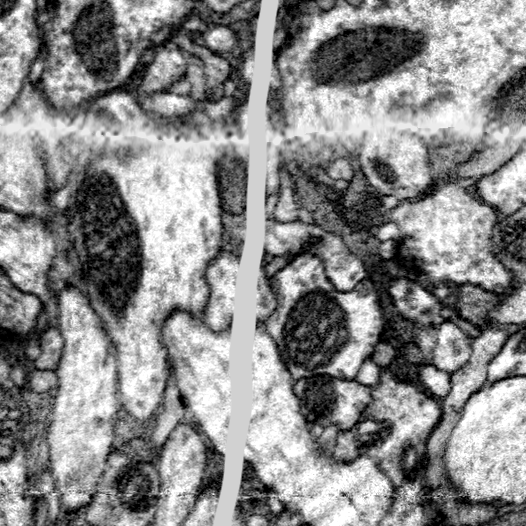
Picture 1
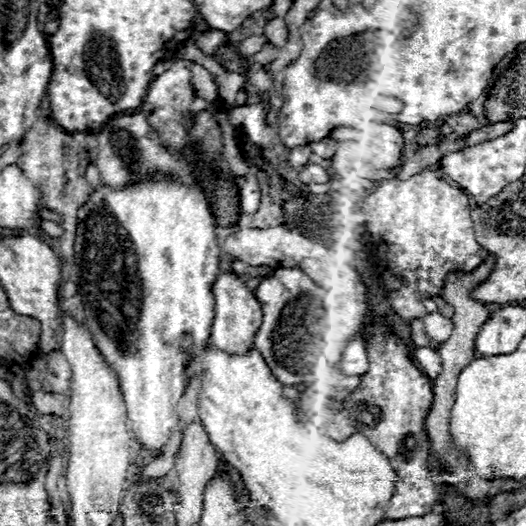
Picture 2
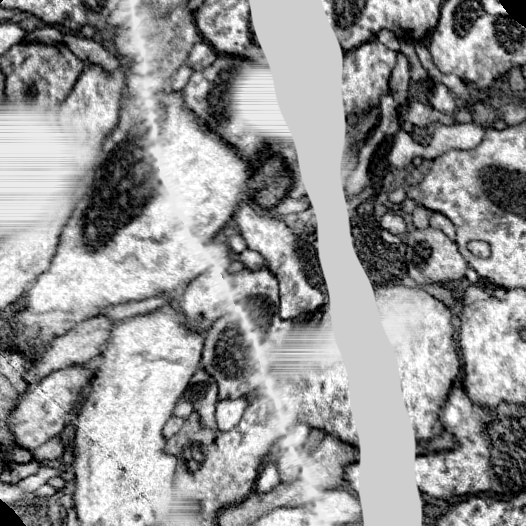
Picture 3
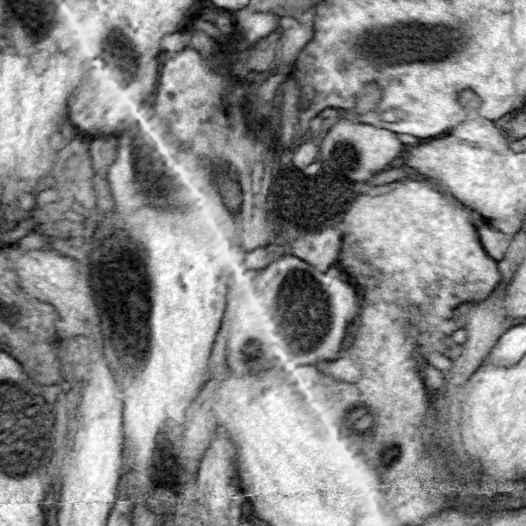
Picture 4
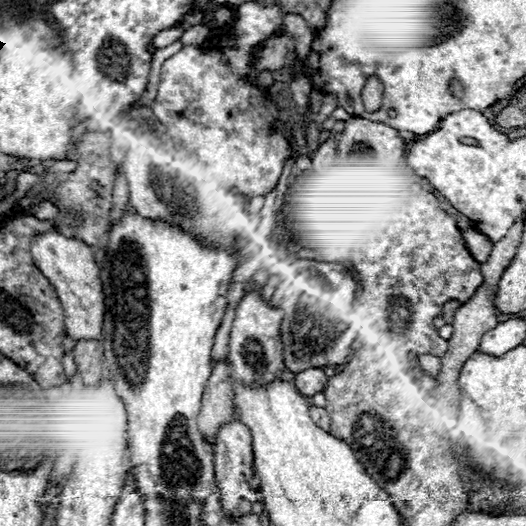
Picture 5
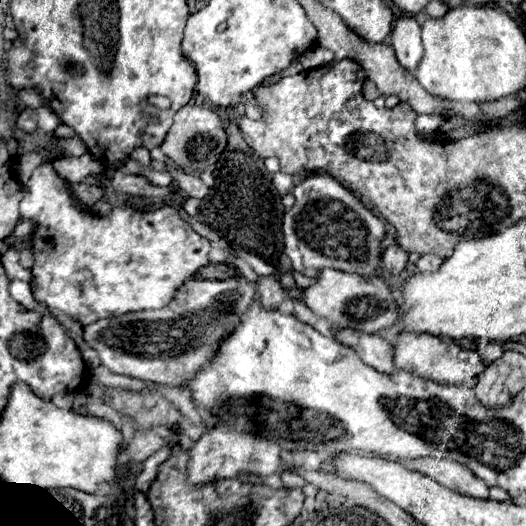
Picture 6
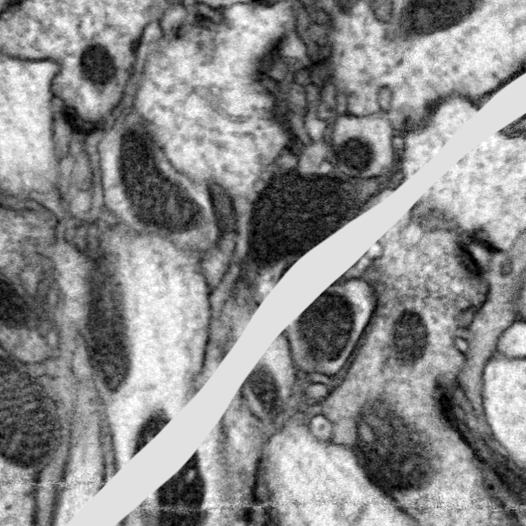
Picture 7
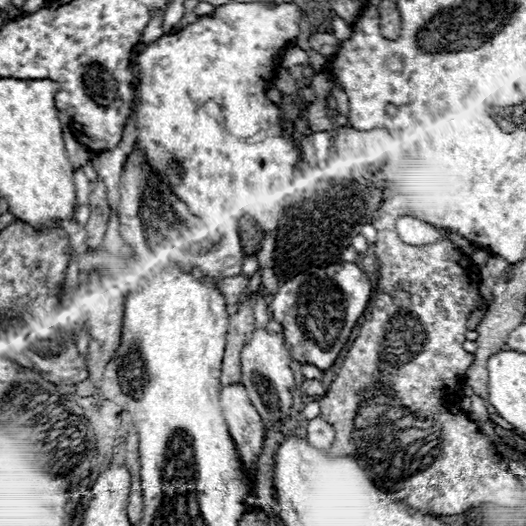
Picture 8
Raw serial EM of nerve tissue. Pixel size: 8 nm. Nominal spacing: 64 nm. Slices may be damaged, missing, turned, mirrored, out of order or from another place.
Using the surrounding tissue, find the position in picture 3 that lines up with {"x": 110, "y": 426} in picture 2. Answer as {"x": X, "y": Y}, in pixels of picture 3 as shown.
{"x": 24, "y": 268}

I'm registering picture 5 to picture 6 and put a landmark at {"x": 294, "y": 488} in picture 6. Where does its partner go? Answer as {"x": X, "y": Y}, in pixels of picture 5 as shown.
{"x": 69, "y": 373}

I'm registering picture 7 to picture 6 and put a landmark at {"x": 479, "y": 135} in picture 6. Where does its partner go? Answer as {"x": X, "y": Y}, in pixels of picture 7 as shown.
{"x": 459, "y": 441}

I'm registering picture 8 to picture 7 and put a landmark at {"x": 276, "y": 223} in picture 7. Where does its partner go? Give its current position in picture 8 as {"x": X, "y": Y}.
{"x": 297, "y": 236}

